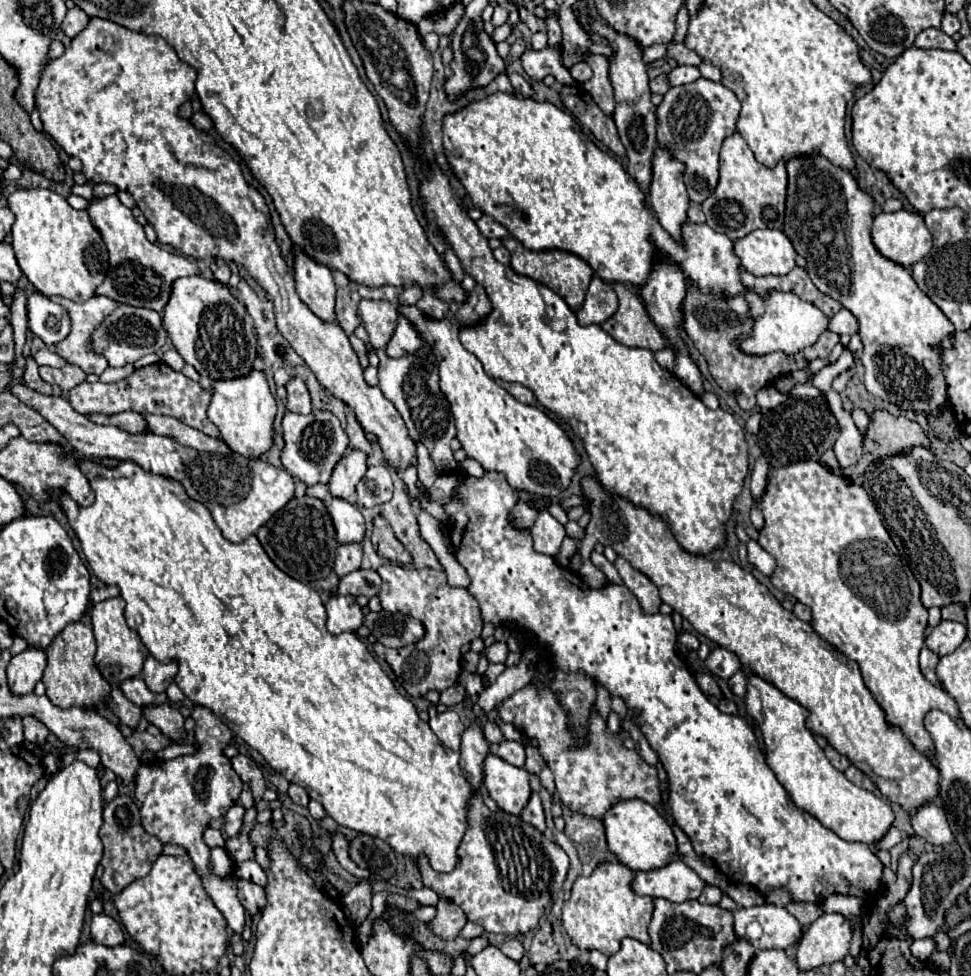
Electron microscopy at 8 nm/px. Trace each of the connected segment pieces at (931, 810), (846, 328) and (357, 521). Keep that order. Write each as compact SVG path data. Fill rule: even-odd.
M927 804L919 808L919 812L911 818L911 828L915 834L919 834L921 838L925 838L929 844L935 844L935 846L955 842L949 822L945 818L945 812L935 804Z
M841 308L841 310L829 320L829 330L831 330L831 332L837 332L839 336L851 336L851 334L855 334L855 332L859 330L859 324L857 324L855 316L853 316L849 310Z
M333 498L333 502L329 504L329 514L333 518L339 544L353 544L363 540L365 520L353 504L341 498Z

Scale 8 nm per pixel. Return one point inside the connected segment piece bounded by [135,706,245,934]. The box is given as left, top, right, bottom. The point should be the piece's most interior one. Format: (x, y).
(194, 789)

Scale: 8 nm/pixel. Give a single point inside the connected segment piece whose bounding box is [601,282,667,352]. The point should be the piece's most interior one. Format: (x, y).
(630, 325)

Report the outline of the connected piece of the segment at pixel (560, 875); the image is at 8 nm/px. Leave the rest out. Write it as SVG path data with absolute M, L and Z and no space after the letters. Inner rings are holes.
M473 722L465 730L463 742L461 742L461 770L473 788L473 796L469 798L469 828L465 830L465 836L457 848L457 858L459 858L457 868L447 874L435 872L429 866L429 862L425 860L425 856L419 856L415 860L415 864L421 872L423 884L427 888L435 890L439 894L439 898L447 898L447 900L455 902L457 906L461 906L467 920L483 926L487 932L519 936L519 934L525 934L537 926L539 918L545 912L545 906L551 900L551 892L561 890L567 870L569 870L569 856L565 854L565 850L559 844L551 842L535 826L525 824L519 816L513 816L507 812L497 814L485 806L485 802L481 798L481 784L483 784L483 760L487 754L489 754L487 740L483 738L483 732L477 726L477 722Z

